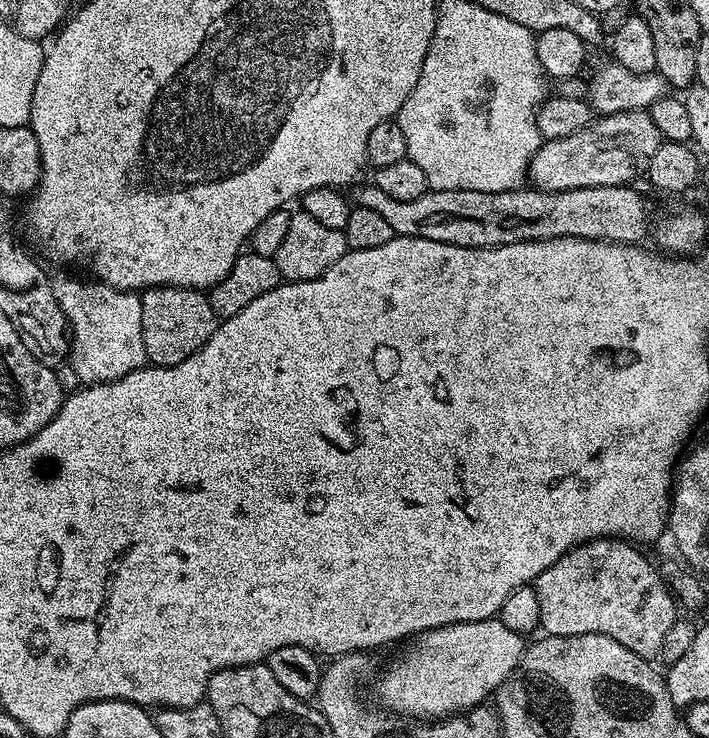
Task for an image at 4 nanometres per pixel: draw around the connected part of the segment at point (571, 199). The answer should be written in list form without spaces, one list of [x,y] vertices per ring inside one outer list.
[[[368,182],[368,184],[361,183],[360,189],[356,192],[355,203],[359,207],[366,210],[375,210],[377,214],[382,214],[382,218],[386,218],[386,222],[390,222],[393,233],[398,236],[413,236],[414,238],[426,238],[427,240],[433,240],[434,242],[442,242],[443,244],[453,244],[454,246],[466,246],[467,248],[501,248],[503,244],[513,244],[514,242],[522,242],[523,240],[549,240],[550,238],[562,238],[563,236],[573,236],[574,238],[582,238],[583,240],[609,240],[615,244],[640,244],[643,241],[643,236],[650,232],[650,224],[648,228],[648,204],[635,192],[635,187],[625,186],[619,184],[618,186],[590,186],[589,188],[579,188],[578,190],[562,190],[561,192],[543,192],[541,188],[534,188],[531,186],[521,186],[519,188],[511,188],[505,192],[479,192],[478,190],[442,190],[441,192],[435,190],[429,190],[422,194],[422,198],[414,198],[410,202],[398,202],[398,198],[390,198],[390,194],[385,194],[382,190],[378,190],[378,186],[375,182]]]

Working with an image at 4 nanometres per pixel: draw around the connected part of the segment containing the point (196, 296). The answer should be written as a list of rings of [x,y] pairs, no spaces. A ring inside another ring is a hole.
[[[145,288],[139,297],[142,302],[142,342],[146,342],[149,365],[173,368],[178,362],[186,362],[186,358],[197,352],[216,332],[218,317],[203,291],[194,288]]]

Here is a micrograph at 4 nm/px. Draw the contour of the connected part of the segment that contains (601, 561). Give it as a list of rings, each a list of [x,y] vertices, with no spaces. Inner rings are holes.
[[[605,538],[602,540],[587,540],[584,544],[579,544],[576,548],[571,548],[566,554],[562,554],[562,558],[558,558],[558,562],[554,562],[554,566],[550,566],[546,570],[542,570],[542,574],[534,581],[534,587],[538,594],[538,606],[542,610],[542,618],[540,619],[540,628],[549,636],[581,636],[582,634],[602,634],[606,638],[614,638],[614,642],[622,642],[622,646],[626,646],[626,650],[630,650],[634,654],[645,658],[656,658],[660,655],[660,647],[666,639],[666,634],[670,630],[670,626],[674,626],[674,622],[678,618],[678,604],[674,599],[673,593],[670,591],[666,580],[660,577],[660,572],[639,552],[639,547],[633,546],[631,543],[625,542],[619,538]]]

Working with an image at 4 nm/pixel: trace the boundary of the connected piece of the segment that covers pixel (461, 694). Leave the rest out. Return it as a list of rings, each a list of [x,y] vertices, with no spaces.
[[[498,618],[444,624],[440,628],[428,628],[411,642],[403,645],[404,653],[375,681],[376,696],[383,707],[409,718],[431,722],[458,716],[469,708],[476,708],[493,695],[502,682],[518,666],[524,656],[525,637],[518,635],[510,626],[502,626]]]

